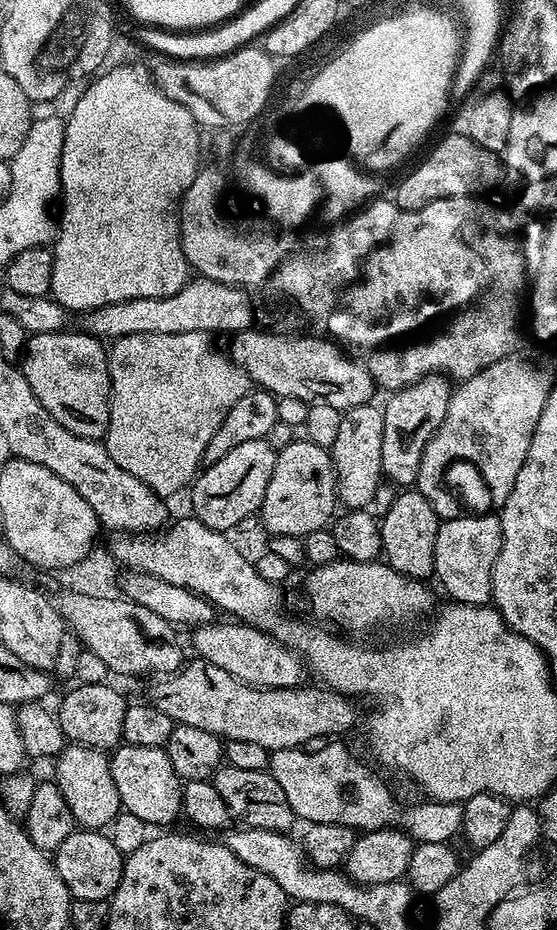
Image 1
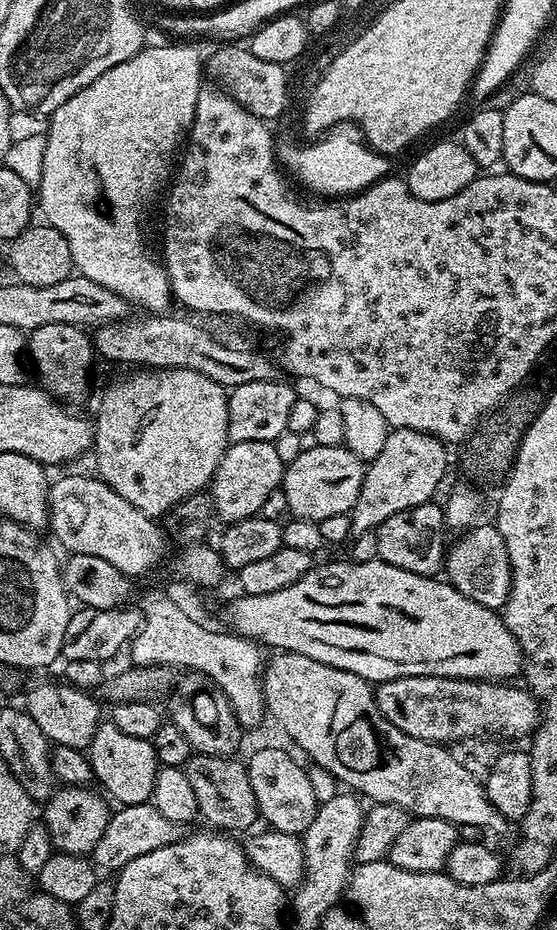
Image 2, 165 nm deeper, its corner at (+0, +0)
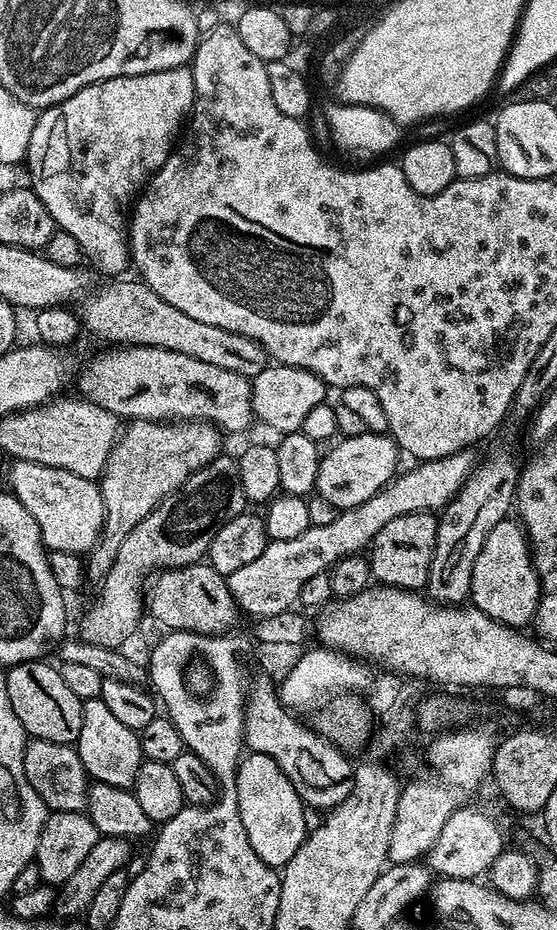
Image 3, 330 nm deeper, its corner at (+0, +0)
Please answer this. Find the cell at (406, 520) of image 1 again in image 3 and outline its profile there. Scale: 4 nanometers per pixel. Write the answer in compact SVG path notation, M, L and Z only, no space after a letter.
M407 512L398 518L390 518L370 545L372 580L390 588L427 589L436 545L436 522L437 517L430 512Z

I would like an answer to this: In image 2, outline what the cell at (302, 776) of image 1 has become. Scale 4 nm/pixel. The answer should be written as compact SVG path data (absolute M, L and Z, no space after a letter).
M260 748L246 760L250 786L254 786L254 798L258 802L260 820L271 831L285 832L291 836L303 834L310 826L318 807L316 788L308 772L288 752L280 748Z

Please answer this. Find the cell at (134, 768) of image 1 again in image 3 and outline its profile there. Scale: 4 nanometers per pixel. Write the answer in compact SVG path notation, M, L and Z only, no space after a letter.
M98 698L84 701L82 734L78 734L74 747L82 758L82 766L95 783L119 788L131 789L134 778L138 778L140 764L145 760L138 733L118 722L117 716L106 707L106 702Z

